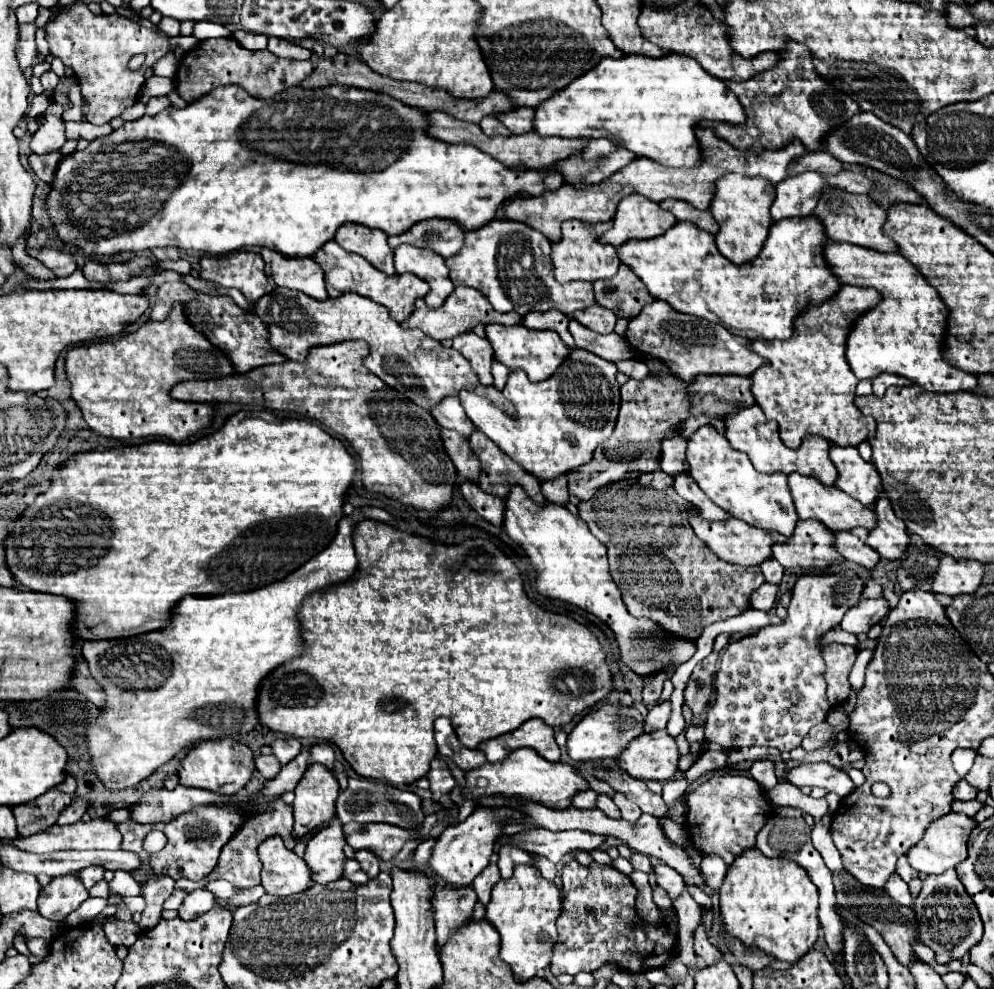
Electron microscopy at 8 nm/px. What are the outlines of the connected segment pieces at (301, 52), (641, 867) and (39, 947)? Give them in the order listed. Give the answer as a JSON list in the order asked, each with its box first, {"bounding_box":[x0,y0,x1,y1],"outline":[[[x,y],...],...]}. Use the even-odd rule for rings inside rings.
[{"bounding_box":[268,38,312,60],"outline":[[[268,38],[268,50],[276,56],[282,56],[282,58],[298,58],[298,60],[308,60],[312,56],[312,50],[308,48],[302,48],[294,42],[288,42],[288,40],[282,40],[282,38]]]},{"bounding_box":[631,853,652,874],"outline":[[[634,853],[631,858],[631,863],[633,868],[647,874],[650,874],[652,870],[652,865],[650,862],[650,857],[640,853]]]},{"bounding_box":[26,938,50,957],"outline":[[[43,938],[27,940],[26,945],[30,951],[30,956],[45,957],[50,951],[50,943]]]}]

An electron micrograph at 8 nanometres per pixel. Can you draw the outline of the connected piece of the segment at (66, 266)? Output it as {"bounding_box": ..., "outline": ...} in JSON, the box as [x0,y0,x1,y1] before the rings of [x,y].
{"bounding_box":[28,248,76,278],"outline":[[[48,248],[46,250],[38,250],[38,252],[28,252],[28,254],[38,258],[42,264],[46,264],[56,274],[56,278],[70,276],[76,270],[76,262],[74,262],[72,254],[58,252],[58,250],[48,250]]]}

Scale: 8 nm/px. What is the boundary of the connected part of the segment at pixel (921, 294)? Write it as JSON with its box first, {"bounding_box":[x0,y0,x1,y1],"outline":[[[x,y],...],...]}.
{"bounding_box":[824,240,976,392],"outline":[[[826,240],[824,242],[824,260],[830,264],[832,274],[844,282],[844,284],[860,284],[860,286],[872,286],[882,294],[882,300],[860,314],[848,334],[846,340],[846,360],[856,374],[856,378],[874,378],[880,372],[890,372],[890,374],[900,374],[906,376],[908,380],[920,384],[924,390],[936,390],[936,392],[958,392],[958,390],[972,390],[976,386],[976,376],[968,374],[960,368],[950,366],[948,362],[942,360],[940,354],[940,344],[946,332],[946,318],[948,318],[948,308],[944,308],[944,302],[938,298],[938,292],[926,282],[926,278],[898,252],[878,252],[862,246],[854,246],[848,242],[834,242]]]}

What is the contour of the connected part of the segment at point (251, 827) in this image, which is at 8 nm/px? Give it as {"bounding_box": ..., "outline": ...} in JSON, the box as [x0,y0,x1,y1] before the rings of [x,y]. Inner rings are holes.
{"bounding_box":[164,798,296,910],"outline":[[[282,798],[278,800],[272,800],[266,804],[266,810],[264,812],[252,812],[244,824],[234,832],[234,836],[224,844],[222,852],[220,852],[220,858],[218,858],[218,864],[216,864],[216,870],[212,870],[204,880],[194,882],[192,880],[181,878],[176,881],[174,892],[170,894],[170,898],[164,902],[164,908],[170,910],[170,908],[180,908],[180,904],[184,902],[186,894],[196,890],[196,888],[206,888],[208,882],[212,880],[228,880],[232,882],[236,888],[252,888],[256,884],[260,884],[260,860],[258,860],[258,846],[272,838],[272,836],[280,836],[284,840],[284,844],[288,848],[294,848],[296,840],[292,842],[292,806],[282,802]],[[184,888],[184,890],[180,890]],[[188,890],[188,892],[186,892]]]}

